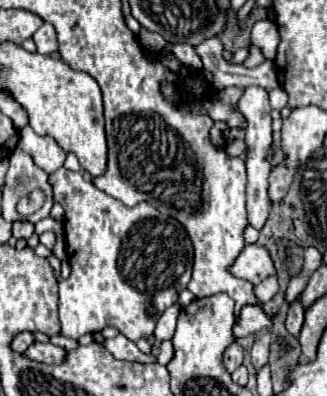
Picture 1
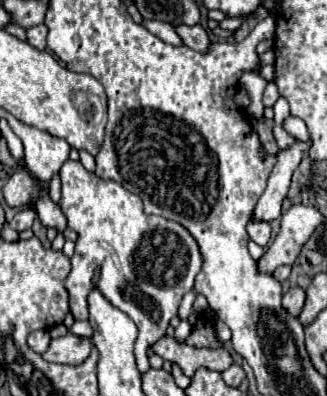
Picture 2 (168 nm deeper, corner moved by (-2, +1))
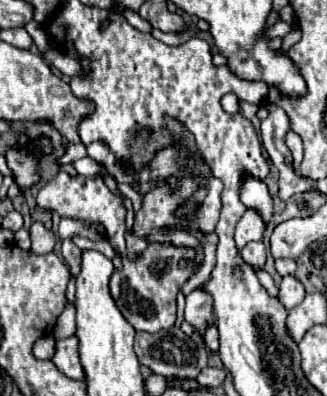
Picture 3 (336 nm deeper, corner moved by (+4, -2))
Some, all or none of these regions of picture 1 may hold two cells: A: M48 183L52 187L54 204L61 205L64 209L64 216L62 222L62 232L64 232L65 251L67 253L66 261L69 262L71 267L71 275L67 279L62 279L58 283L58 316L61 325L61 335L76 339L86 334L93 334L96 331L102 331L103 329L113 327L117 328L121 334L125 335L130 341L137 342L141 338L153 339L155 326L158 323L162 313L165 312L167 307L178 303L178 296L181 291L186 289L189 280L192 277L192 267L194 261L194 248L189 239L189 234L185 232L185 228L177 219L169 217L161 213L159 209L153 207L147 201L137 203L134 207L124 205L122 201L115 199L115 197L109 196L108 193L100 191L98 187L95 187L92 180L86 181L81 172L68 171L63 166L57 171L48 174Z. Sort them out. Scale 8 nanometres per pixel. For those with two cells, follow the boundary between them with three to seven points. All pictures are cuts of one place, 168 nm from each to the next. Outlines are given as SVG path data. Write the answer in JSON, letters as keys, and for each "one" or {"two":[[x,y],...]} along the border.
{"A":"one"}

